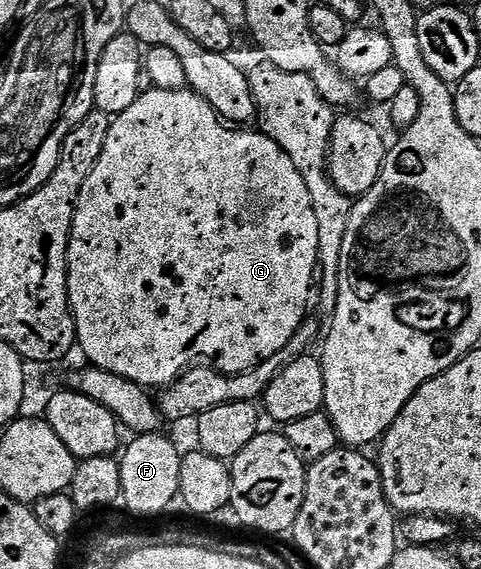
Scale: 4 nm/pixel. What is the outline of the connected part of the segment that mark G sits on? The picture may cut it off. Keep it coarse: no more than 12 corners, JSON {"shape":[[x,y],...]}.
{"shape":[[186,88],[111,119],[66,274],[161,390],[303,327],[312,197]]}

